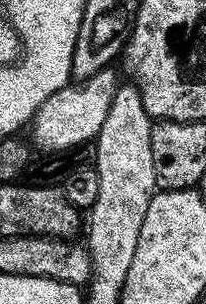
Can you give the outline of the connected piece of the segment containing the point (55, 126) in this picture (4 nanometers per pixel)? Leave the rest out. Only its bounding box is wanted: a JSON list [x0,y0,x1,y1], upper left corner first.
[30,69,121,151]

